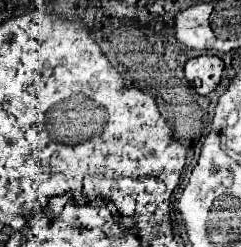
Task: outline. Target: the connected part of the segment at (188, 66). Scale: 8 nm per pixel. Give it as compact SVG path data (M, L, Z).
M205 53L205 55L193 57L193 59L189 59L185 63L185 77L189 81L201 79L203 85L201 85L199 93L201 95L209 95L219 85L221 75L223 75L223 69L225 69L225 65L223 65L223 61L217 55Z

